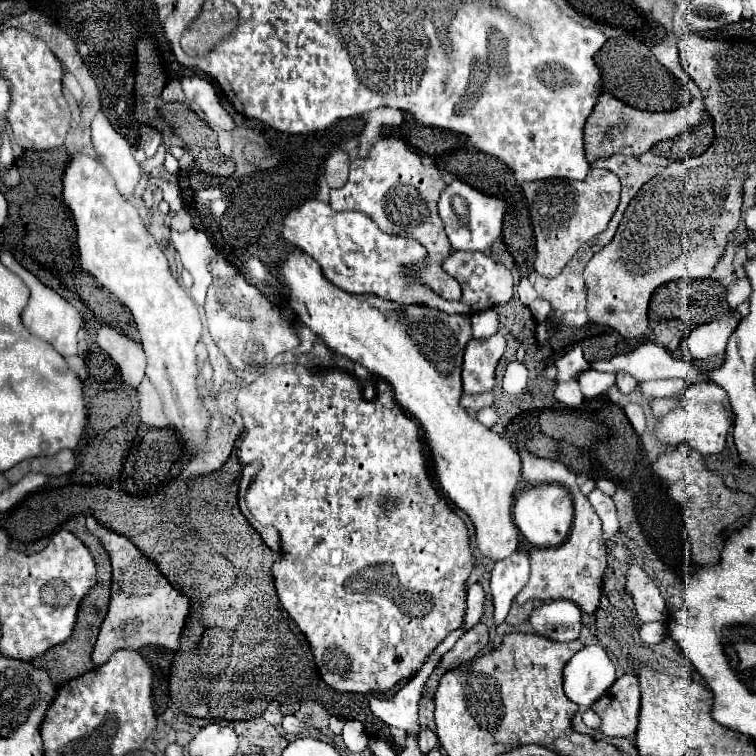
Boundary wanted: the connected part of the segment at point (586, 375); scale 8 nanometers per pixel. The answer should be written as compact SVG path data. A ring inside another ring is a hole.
M587 370L579 376L577 382L579 382L585 398L595 398L595 396L601 396L601 394L609 392L611 388L615 388L615 374Z

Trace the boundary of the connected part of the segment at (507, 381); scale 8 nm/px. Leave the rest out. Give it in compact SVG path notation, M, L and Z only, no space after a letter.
M511 362L503 376L503 390L507 394L521 394L521 390L527 386L527 378L529 378L527 366L523 362Z

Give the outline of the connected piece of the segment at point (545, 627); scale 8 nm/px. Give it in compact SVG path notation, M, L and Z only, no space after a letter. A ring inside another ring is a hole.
M555 600L535 608L529 614L529 622L537 634L557 642L569 642L579 636L581 610L569 600Z

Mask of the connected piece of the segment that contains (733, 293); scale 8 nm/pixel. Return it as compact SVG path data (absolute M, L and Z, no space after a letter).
M737 278L731 286L727 286L727 302L731 308L737 308L747 298L749 298L749 280L747 278Z

